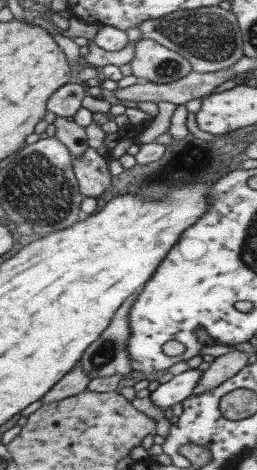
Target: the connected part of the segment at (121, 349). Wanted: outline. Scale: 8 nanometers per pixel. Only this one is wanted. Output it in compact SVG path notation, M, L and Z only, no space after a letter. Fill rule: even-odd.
M141 286L127 300L124 300L102 335L80 358L82 368L91 379L115 376L115 374L126 375L132 371L130 356L127 353L130 337L128 312L143 287Z

